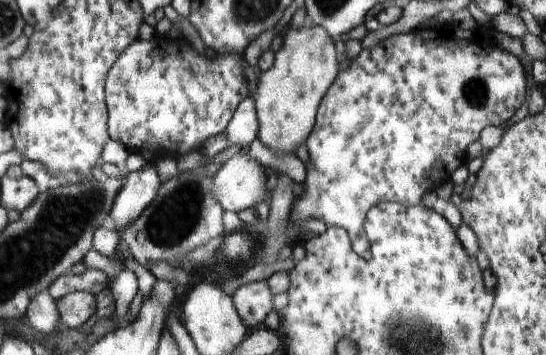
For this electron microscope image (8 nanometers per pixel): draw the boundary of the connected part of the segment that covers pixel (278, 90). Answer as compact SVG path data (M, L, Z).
M308 23L300 29L289 26L283 37L284 45L275 53L274 65L261 74L255 101L259 123L257 138L280 156L296 154L297 148L306 144L316 126L316 108L321 106L327 91L337 81L336 74L340 73L334 44L322 26Z

